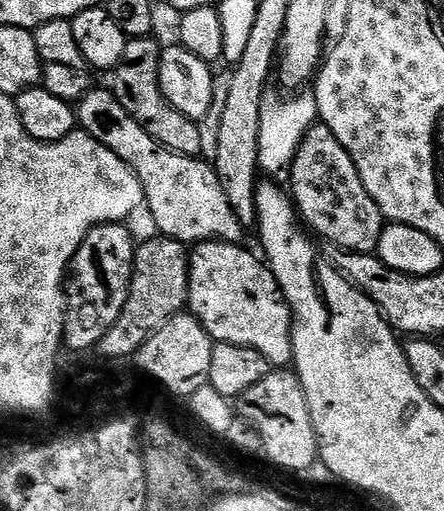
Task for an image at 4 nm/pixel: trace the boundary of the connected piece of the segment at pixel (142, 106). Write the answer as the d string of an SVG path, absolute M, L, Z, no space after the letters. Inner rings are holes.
M154 37L132 38L125 48L125 56L121 64L115 67L113 77L114 94L121 102L125 111L141 124L145 131L157 142L167 149L171 149L181 156L198 158L203 154L203 134L200 123L189 120L189 116L181 116L169 100L165 100L165 92L161 92L159 79L159 61L161 60L160 43L155 43Z

